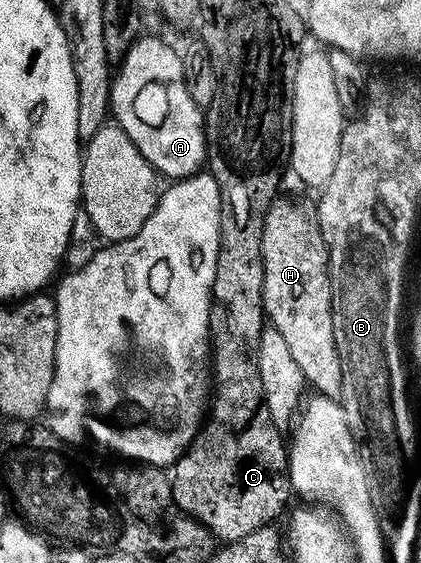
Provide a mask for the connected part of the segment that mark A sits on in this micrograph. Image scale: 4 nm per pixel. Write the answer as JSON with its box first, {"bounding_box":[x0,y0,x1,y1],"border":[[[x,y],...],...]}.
{"bounding_box":[110,35,207,179],"border":[[[143,35],[126,52],[110,82],[110,113],[118,128],[126,132],[132,143],[136,143],[140,155],[144,155],[155,174],[170,177],[166,179],[181,179],[199,172],[207,164],[203,110],[188,95],[179,50],[165,45],[160,38]]]}

